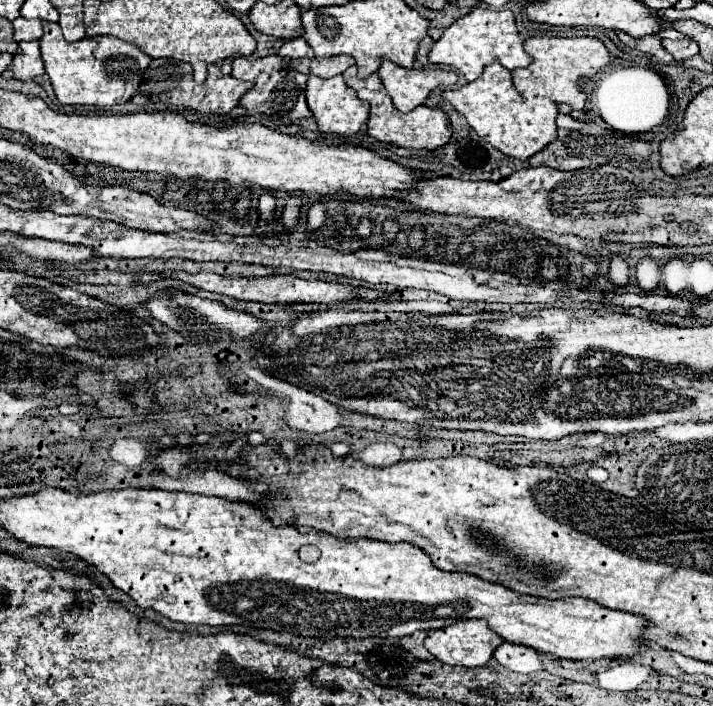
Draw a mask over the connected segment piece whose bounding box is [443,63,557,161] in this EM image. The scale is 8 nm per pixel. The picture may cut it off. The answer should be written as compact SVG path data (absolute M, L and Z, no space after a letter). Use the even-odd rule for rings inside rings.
M501 63L487 65L481 77L473 83L467 83L459 89L443 91L443 99L449 101L455 107L455 111L459 111L467 119L467 123L475 129L477 135L487 139L495 149L509 157L525 161L557 137L555 103L545 97L523 99L513 89L511 71L507 71Z

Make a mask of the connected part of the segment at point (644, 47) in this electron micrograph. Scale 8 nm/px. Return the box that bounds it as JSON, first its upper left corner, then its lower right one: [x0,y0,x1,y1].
[617,33,673,63]

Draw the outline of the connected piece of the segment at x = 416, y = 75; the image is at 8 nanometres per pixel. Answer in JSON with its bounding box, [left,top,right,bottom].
[377,59,439,113]

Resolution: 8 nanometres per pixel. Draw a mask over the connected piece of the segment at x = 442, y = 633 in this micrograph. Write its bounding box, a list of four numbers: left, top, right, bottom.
[425,619,503,667]

